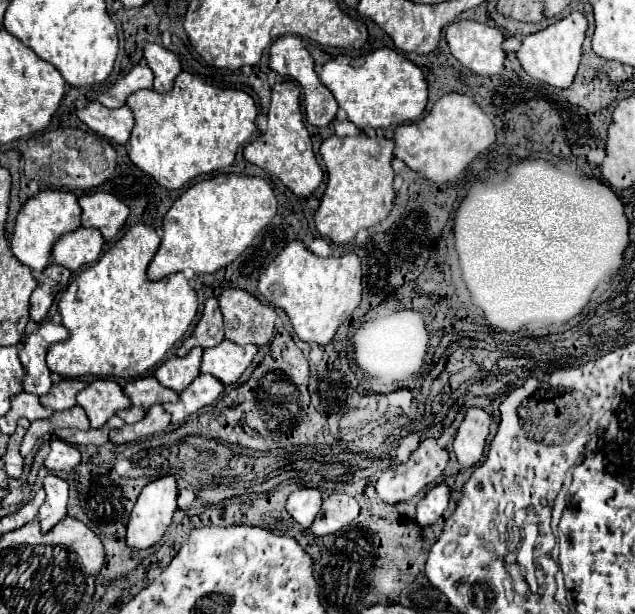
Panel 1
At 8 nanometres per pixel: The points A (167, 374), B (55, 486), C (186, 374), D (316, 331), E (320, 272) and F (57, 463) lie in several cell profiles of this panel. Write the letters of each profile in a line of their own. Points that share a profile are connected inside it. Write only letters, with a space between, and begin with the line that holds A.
A C
B
D E
F

